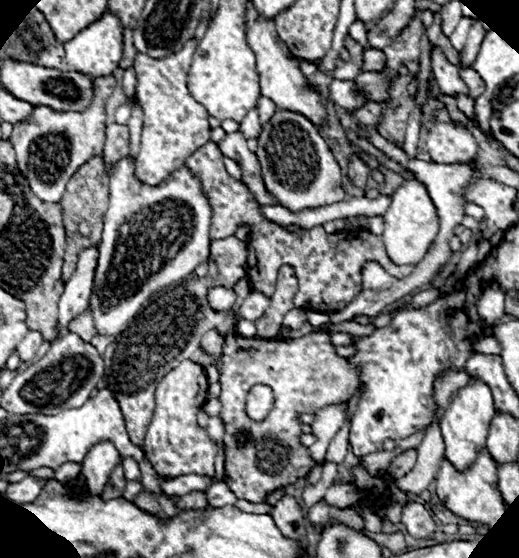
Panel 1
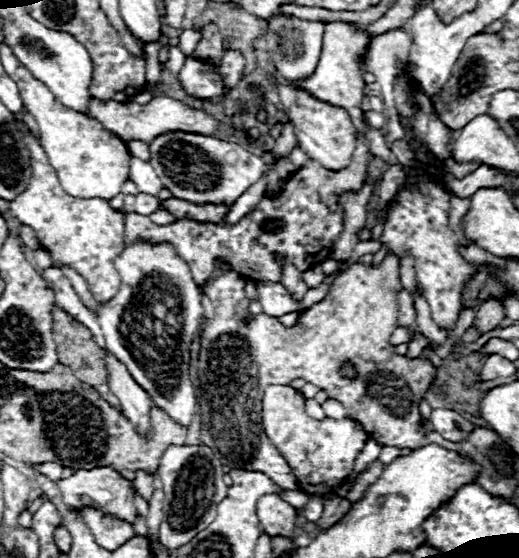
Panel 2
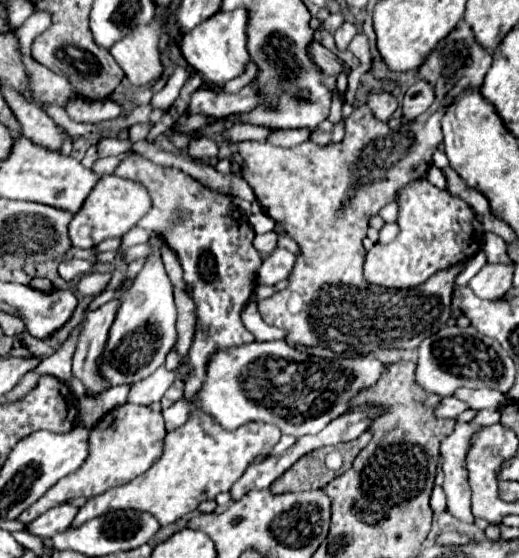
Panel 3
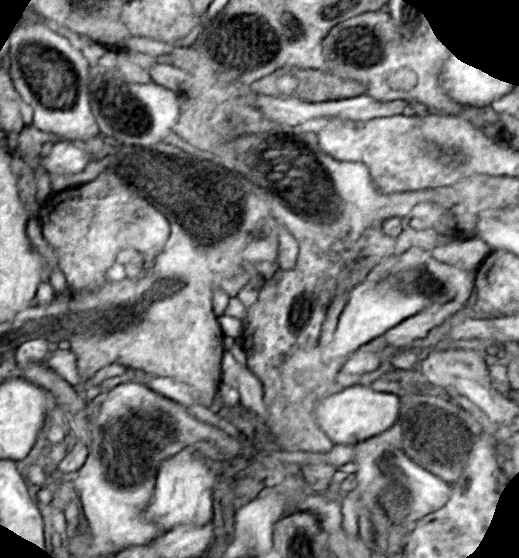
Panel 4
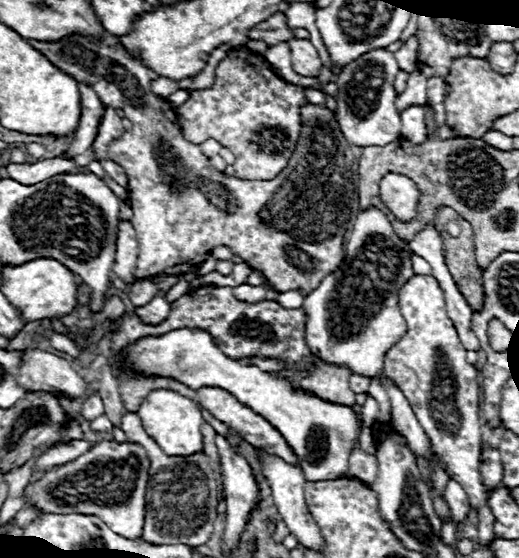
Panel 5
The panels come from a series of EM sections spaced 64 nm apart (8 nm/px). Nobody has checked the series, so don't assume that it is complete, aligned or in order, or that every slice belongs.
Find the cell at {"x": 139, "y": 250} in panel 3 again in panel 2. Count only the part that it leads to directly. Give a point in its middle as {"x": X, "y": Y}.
{"x": 284, "y": 170}

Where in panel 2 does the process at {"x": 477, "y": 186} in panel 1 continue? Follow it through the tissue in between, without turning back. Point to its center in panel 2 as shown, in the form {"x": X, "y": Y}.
{"x": 385, "y": 60}

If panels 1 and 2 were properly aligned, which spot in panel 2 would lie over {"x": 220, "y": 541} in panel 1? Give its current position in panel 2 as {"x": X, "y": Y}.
{"x": 418, "y": 491}

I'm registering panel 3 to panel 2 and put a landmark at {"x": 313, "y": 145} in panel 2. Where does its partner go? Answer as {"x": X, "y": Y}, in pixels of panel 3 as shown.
{"x": 129, "y": 217}

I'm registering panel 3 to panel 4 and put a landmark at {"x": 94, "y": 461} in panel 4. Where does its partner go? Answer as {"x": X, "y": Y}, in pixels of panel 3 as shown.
{"x": 309, "y": 38}

